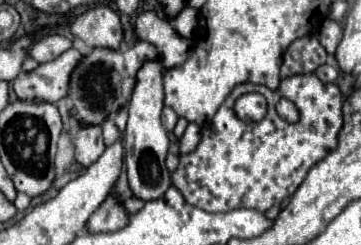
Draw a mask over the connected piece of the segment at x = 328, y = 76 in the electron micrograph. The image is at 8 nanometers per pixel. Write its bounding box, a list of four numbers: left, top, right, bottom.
[315,63,337,83]

